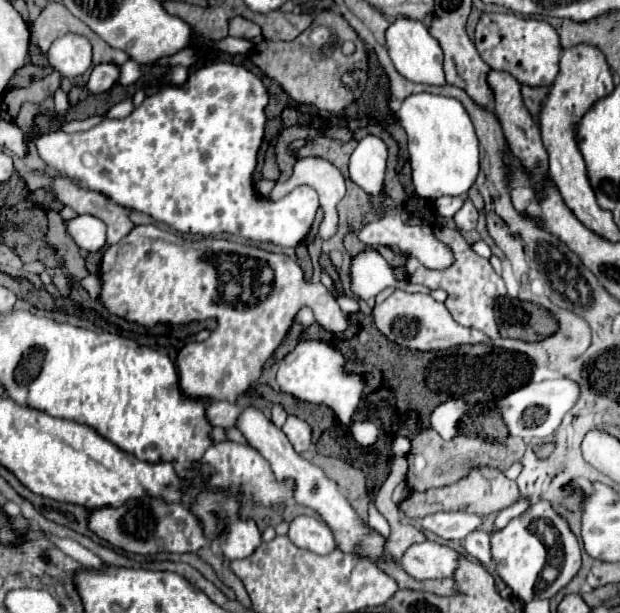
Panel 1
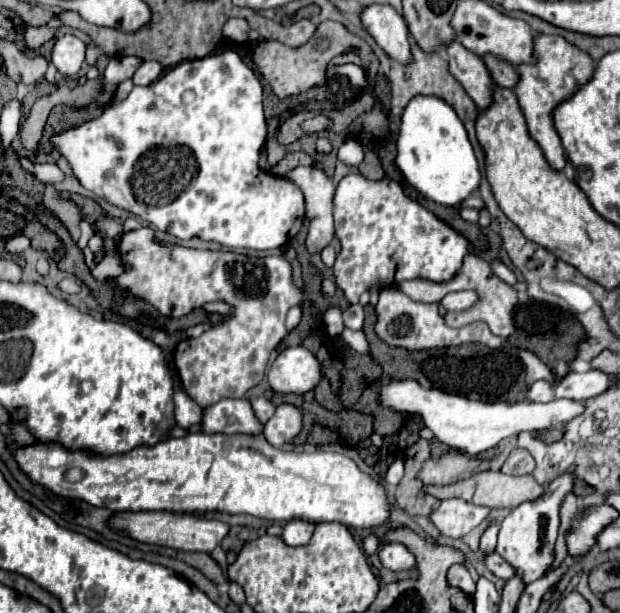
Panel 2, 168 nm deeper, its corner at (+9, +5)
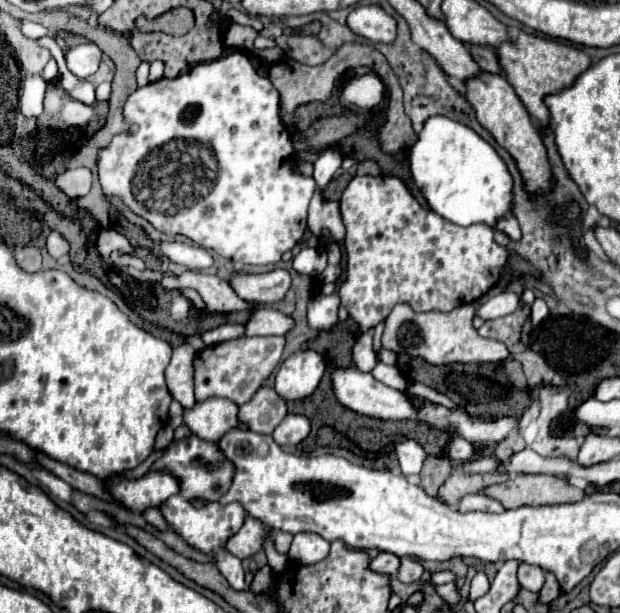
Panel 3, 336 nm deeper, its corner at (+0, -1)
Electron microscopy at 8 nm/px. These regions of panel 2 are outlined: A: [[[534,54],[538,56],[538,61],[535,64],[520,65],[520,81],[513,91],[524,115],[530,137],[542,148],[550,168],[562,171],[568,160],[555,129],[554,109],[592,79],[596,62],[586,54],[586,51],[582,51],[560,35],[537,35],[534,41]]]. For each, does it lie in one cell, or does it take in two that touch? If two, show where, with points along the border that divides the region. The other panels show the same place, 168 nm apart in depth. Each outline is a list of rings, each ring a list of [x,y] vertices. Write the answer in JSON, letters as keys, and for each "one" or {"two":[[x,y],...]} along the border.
{"A":"one"}

